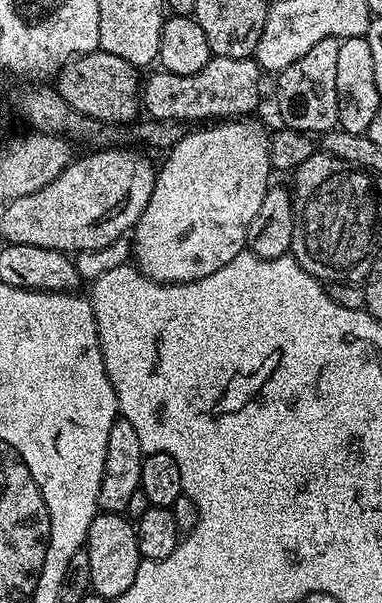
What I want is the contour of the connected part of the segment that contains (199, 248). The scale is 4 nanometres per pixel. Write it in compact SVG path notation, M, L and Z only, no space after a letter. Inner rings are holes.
M246 117L241 121L222 121L211 131L198 131L202 129L194 129L191 133L183 134L182 140L169 149L165 156L166 164L159 166L156 171L154 180L154 188L152 189L152 197L148 201L148 205L144 209L144 213L138 219L138 224L132 228L132 236L134 235L134 259L133 266L137 267L143 275L147 275L152 281L157 283L191 283L200 277L208 277L208 273L216 273L216 269L224 269L224 265L228 265L228 261L232 261L232 257L236 257L246 247L246 234L248 233L248 225L252 225L252 217L256 217L256 213L260 209L260 201L264 201L267 188L271 186L272 168L270 165L270 135L258 123L253 123L253 118Z

